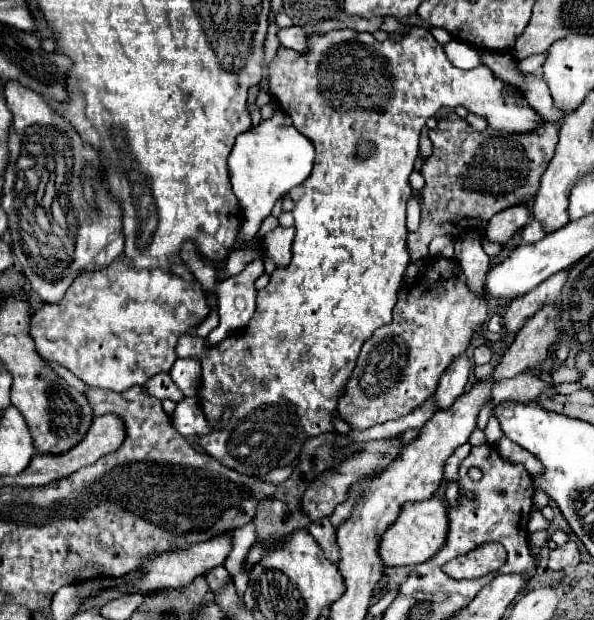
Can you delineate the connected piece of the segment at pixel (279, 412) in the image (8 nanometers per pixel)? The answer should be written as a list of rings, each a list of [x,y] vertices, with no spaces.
[[[413,27],[407,33],[407,37],[403,37],[399,43],[393,43],[389,39],[379,43],[379,41],[375,41],[375,37],[371,33],[357,33],[351,29],[343,29],[343,31],[331,31],[325,35],[311,35],[309,37],[309,51],[305,55],[291,51],[291,49],[285,49],[285,47],[279,47],[273,63],[269,65],[269,93],[273,95],[277,105],[291,117],[295,129],[299,133],[303,133],[309,141],[313,141],[315,149],[317,149],[311,177],[307,177],[307,181],[303,181],[303,185],[291,189],[291,193],[289,193],[289,197],[295,203],[295,209],[293,209],[295,239],[293,239],[293,249],[291,249],[293,259],[287,267],[277,267],[271,273],[269,285],[265,289],[257,291],[257,311],[245,329],[229,335],[223,343],[219,343],[211,349],[205,347],[205,339],[191,337],[191,335],[179,337],[179,345],[177,345],[179,357],[199,357],[201,359],[203,375],[201,375],[201,389],[199,389],[197,397],[199,397],[199,405],[203,409],[203,415],[207,417],[207,421],[211,421],[211,425],[215,425],[215,421],[219,421],[219,417],[223,415],[223,409],[227,405],[231,405],[231,401],[235,401],[235,413],[231,413],[231,421],[227,425],[223,425],[223,429],[211,431],[211,435],[197,437],[197,445],[203,447],[211,457],[221,461],[225,467],[235,469],[241,475],[253,475],[253,477],[267,475],[275,467],[289,465],[299,455],[303,443],[309,437],[335,431],[333,415],[337,409],[337,401],[345,393],[345,385],[351,377],[351,371],[357,363],[357,357],[359,357],[363,343],[373,335],[373,331],[377,327],[391,323],[391,313],[393,313],[393,307],[397,303],[401,277],[403,277],[407,265],[411,263],[407,241],[405,241],[407,239],[405,205],[413,193],[413,189],[409,185],[409,175],[413,171],[413,163],[417,161],[419,135],[421,135],[421,127],[425,127],[427,119],[435,117],[441,107],[453,107],[455,109],[457,105],[463,105],[469,113],[483,117],[491,129],[499,129],[499,131],[507,131],[507,133],[533,133],[535,127],[539,127],[543,123],[543,119],[537,115],[537,111],[523,97],[515,95],[511,91],[511,87],[505,81],[501,81],[487,65],[479,65],[471,71],[463,71],[463,69],[453,67],[447,61],[443,47],[433,39],[433,35],[427,29],[421,29],[421,27]]]

